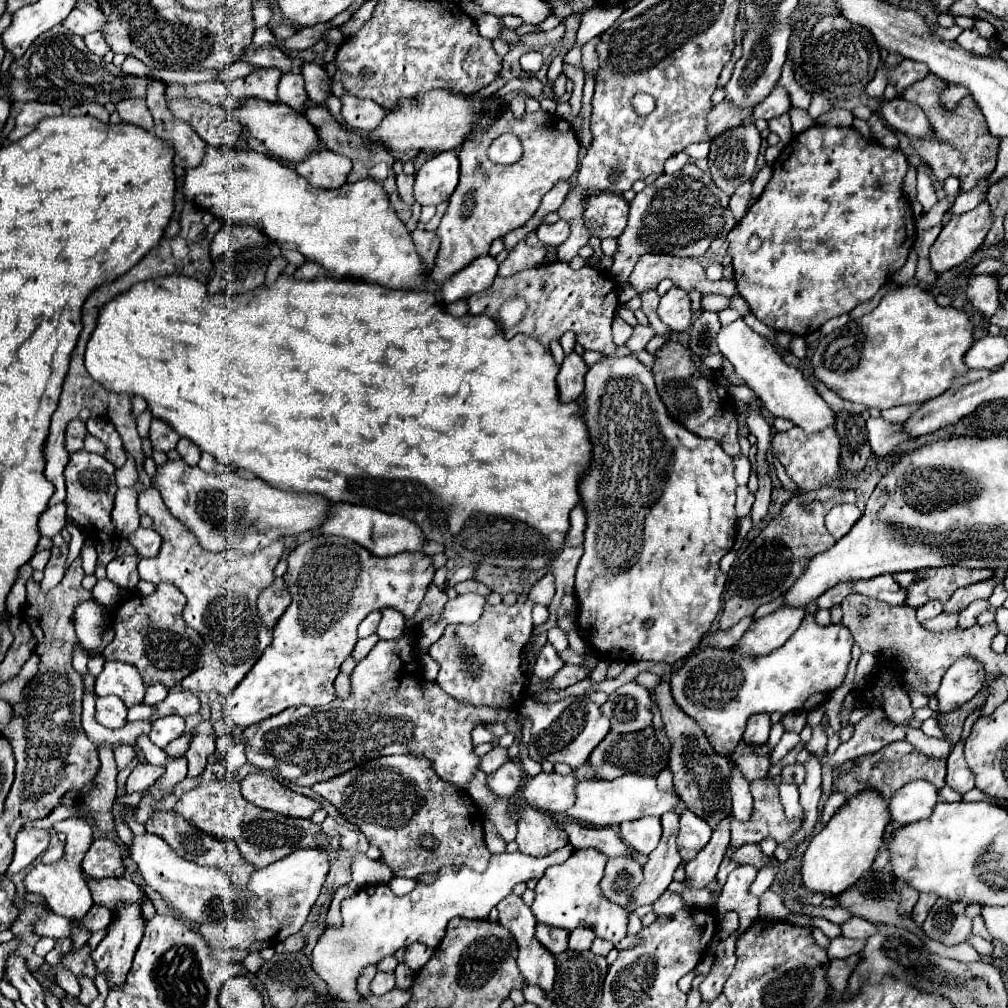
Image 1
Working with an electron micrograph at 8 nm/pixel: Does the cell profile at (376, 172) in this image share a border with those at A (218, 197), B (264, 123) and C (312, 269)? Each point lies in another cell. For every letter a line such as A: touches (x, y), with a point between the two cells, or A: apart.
A: touches (385, 192)
B: touches (314, 129)
C: apart

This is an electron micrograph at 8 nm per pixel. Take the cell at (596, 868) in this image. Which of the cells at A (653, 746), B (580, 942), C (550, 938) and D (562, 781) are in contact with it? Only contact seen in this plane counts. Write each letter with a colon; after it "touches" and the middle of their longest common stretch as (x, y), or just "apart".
A: apart
B: touches (585, 926)
C: touches (554, 926)
D: apart

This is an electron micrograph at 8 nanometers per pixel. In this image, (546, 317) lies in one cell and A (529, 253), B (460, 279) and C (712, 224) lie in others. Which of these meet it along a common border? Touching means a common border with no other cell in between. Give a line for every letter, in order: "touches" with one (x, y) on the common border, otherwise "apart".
A: touches (519, 271)
B: touches (483, 290)
C: touches (612, 279)

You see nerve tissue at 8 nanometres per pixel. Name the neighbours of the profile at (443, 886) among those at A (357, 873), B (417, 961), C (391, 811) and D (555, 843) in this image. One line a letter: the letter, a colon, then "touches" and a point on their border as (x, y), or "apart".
A: touches (372, 884)
B: touches (421, 943)
C: touches (466, 866)
D: touches (542, 856)

